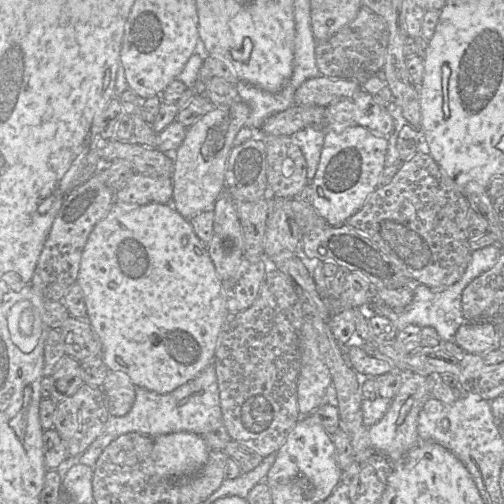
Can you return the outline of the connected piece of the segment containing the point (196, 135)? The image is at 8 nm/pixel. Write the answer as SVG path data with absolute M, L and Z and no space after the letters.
M241 99L229 107L214 107L186 131L185 138L173 153L172 206L190 220L203 211L213 211L218 197L225 191L225 172L234 138L246 125L250 107Z

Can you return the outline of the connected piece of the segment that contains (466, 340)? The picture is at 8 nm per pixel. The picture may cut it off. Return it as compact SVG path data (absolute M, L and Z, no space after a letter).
M491 321L466 322L456 331L454 342L464 352L482 354L498 348L499 332Z

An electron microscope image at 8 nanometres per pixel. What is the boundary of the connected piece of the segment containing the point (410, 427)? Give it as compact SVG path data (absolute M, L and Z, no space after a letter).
M419 374L404 375L404 380L383 418L368 428L372 446L384 453L393 463L401 461L421 442L417 430L418 416L424 403L431 397L429 377Z

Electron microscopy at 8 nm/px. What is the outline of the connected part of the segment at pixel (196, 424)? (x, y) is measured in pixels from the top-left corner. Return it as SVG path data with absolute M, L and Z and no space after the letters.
M211 363L196 378L173 392L159 394L136 387L134 404L125 416L109 416L101 434L78 457L78 463L94 468L105 448L121 435L138 432L151 437L176 432L193 432L203 435L224 426L214 364Z

